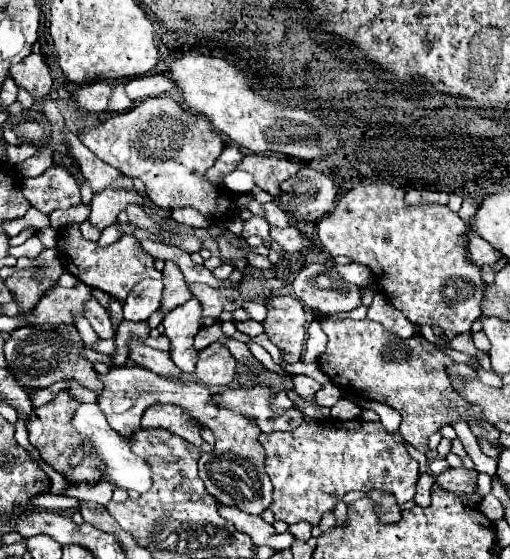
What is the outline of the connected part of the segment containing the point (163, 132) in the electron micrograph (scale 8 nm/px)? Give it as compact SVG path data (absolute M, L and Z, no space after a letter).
M146 98L126 114L110 116L106 122L98 124L96 130L84 128L80 140L106 164L118 168L130 178L140 178L144 182L146 196L132 188L104 190L92 198L88 222L92 222L92 226L96 226L98 230L112 226L116 222L116 216L126 210L128 204L156 206L166 212L172 212L182 206L192 206L200 210L206 218L210 218L214 224L222 220L226 222L226 218L234 218L234 200L222 192L224 188L216 188L204 178L206 170L216 162L224 148L218 132L212 130L206 118L182 110L172 98Z

